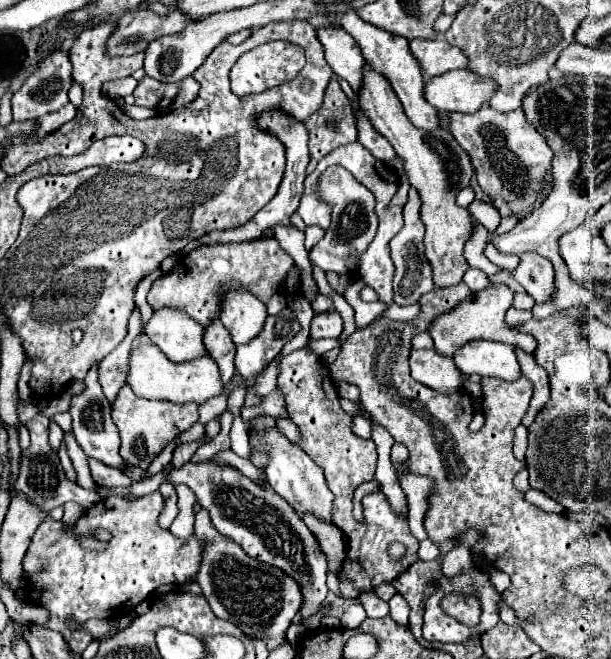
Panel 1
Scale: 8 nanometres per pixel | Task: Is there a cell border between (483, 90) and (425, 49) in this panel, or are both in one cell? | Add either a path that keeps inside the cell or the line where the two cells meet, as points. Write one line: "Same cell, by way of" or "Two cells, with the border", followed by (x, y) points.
Two cells, with the border (426, 79), (433, 78), (434, 76), (444, 75), (446, 72), (455, 69), (467, 69)

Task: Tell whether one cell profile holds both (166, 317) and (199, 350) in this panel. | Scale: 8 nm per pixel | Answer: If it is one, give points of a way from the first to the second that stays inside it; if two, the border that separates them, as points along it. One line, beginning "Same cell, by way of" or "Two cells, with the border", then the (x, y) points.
Same cell, by way of (189, 346)

